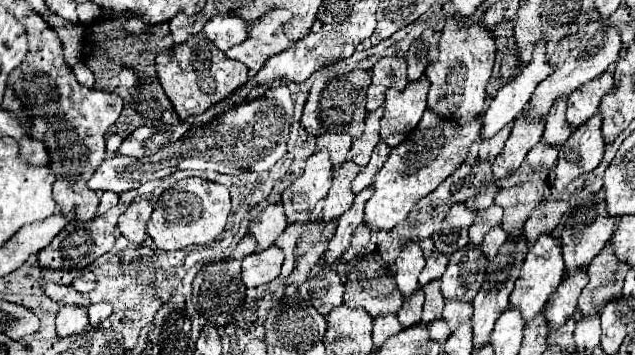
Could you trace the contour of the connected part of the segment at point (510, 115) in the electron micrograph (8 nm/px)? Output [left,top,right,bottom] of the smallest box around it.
[480,41,552,139]

